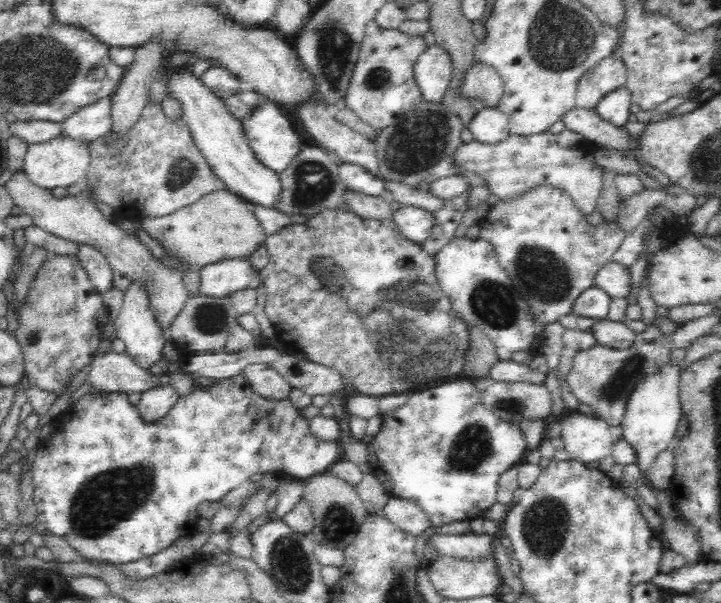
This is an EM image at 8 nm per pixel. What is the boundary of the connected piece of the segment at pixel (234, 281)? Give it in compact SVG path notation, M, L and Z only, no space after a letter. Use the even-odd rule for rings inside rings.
M229 258L200 269L200 293L216 298L228 297L236 290L255 289L260 282L260 269L246 258Z

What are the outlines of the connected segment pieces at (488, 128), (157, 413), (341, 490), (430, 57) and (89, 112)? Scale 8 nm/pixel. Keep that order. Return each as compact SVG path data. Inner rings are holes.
M499 108L479 110L467 126L480 144L498 144L511 134L509 118Z
M172 385L156 386L142 393L142 399L137 408L145 422L157 422L166 417L180 398L181 396Z
M325 472L312 476L302 483L303 499L310 505L313 516L314 528L308 535L309 538L316 546L346 550L354 543L362 522L369 515L354 486Z
M434 44L420 54L413 71L421 100L432 104L441 103L453 73L450 55Z
M113 95L99 98L66 118L62 122L63 136L87 143L105 136L112 124L112 98Z

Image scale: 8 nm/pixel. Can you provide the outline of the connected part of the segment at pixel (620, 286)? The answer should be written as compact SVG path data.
M617 262L604 264L594 273L593 286L606 291L606 294L609 294L611 298L625 298L630 290L628 267Z

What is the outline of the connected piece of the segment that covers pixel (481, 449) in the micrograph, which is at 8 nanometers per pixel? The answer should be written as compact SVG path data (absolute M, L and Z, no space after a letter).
M452 380L416 392L396 410L381 415L382 426L367 447L367 463L373 476L392 497L414 501L432 521L443 526L480 517L497 502L498 482L506 471L519 464L527 450L525 437L516 424L502 421L482 401L486 381Z

